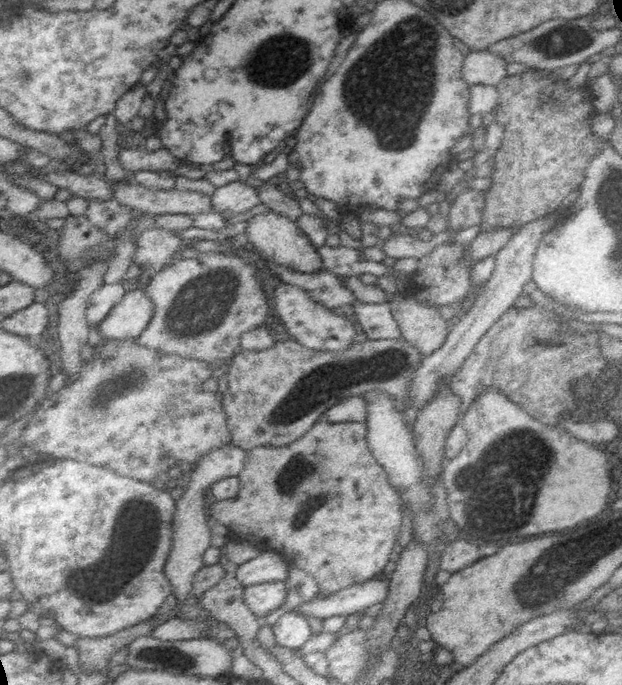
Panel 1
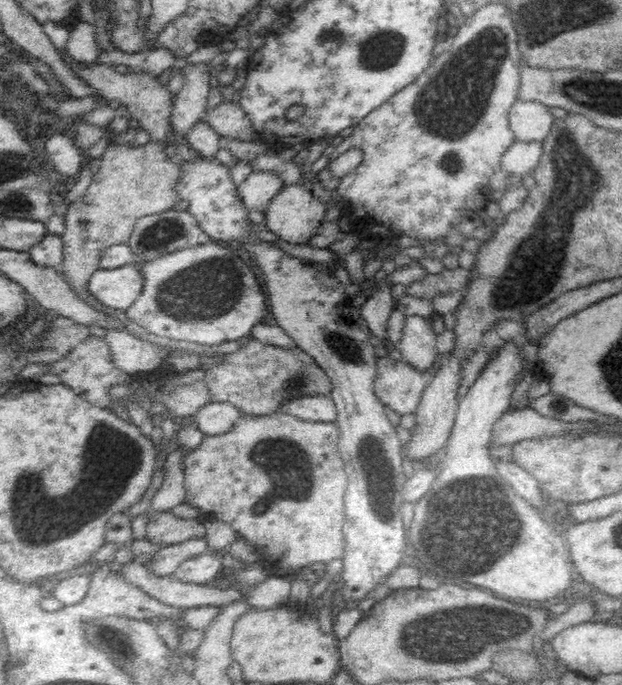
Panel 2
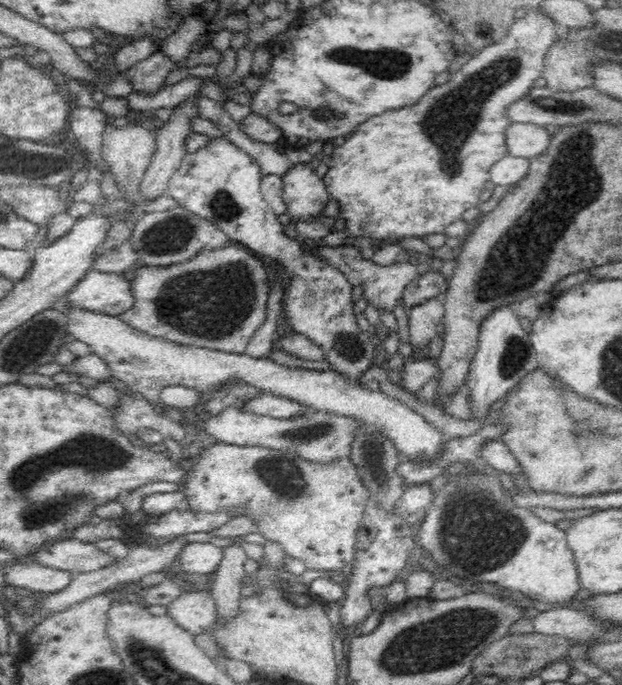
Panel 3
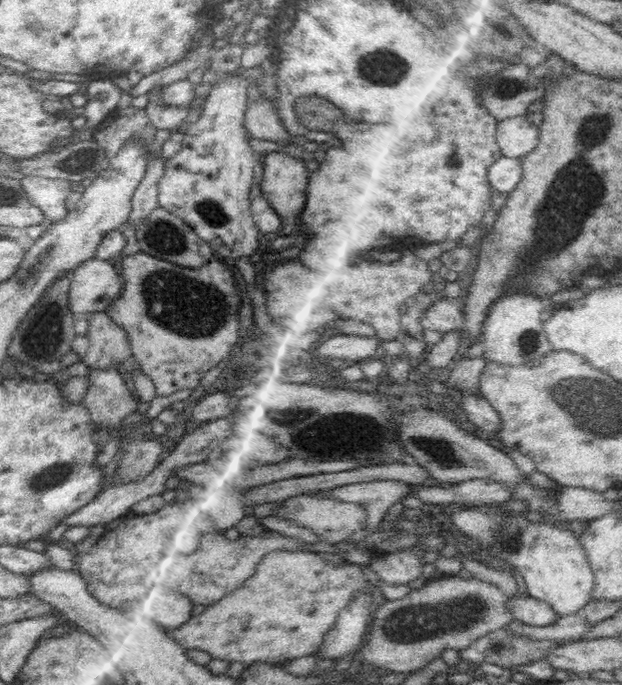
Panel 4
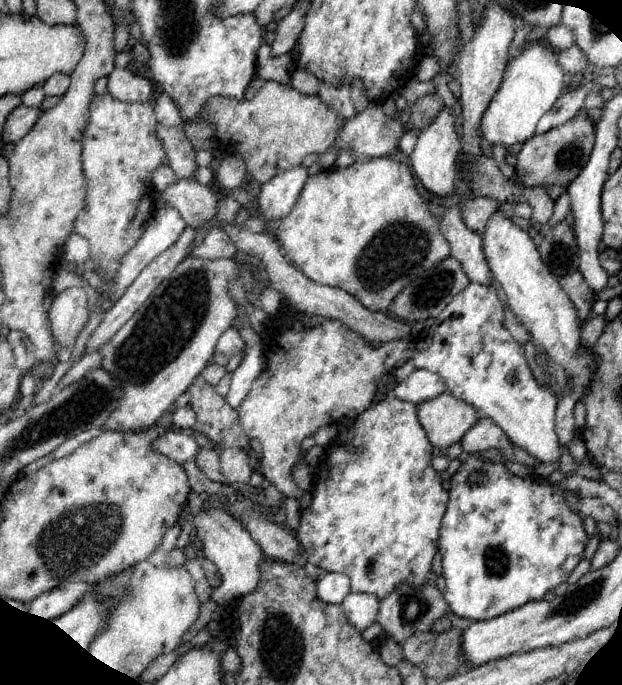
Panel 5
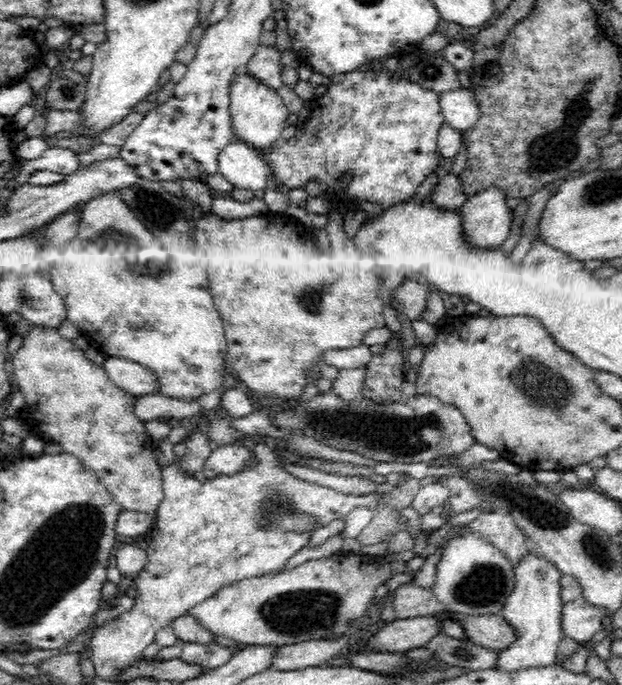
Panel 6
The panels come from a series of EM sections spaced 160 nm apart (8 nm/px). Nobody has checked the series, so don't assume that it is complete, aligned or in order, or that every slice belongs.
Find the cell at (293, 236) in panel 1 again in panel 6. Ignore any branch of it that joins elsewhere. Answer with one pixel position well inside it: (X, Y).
(258, 116)

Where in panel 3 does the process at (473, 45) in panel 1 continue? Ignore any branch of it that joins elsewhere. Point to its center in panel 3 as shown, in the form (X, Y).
(618, 36)

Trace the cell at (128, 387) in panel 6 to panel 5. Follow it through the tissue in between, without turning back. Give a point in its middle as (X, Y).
(277, 196)

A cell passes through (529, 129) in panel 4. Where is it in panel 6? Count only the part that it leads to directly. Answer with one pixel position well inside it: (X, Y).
(459, 108)

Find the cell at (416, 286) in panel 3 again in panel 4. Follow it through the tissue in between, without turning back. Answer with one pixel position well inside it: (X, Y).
(410, 314)

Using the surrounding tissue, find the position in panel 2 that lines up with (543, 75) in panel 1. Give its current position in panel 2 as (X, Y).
(600, 138)

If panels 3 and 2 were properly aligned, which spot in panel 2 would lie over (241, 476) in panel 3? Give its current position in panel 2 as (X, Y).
(243, 463)

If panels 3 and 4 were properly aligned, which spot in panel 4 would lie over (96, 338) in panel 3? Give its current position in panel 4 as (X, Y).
(99, 327)

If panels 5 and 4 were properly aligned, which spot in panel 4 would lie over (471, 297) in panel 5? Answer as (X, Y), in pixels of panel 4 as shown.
(169, 209)

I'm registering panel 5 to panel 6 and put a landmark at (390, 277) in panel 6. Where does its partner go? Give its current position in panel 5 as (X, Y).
(266, 460)

